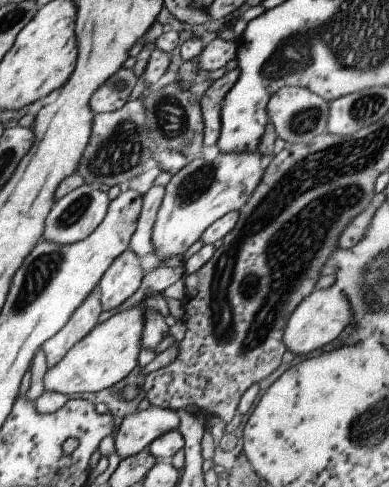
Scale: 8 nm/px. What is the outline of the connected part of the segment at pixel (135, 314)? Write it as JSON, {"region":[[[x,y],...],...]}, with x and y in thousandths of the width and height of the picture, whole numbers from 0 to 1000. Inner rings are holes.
{"region":[[[370,614],[329,634],[288,647],[247,665],[198,706],[172,719],[167,731],[111,768],[111,801],[152,805],[172,813],[188,809],[242,807],[321,776],[352,747],[360,717],[362,678],[368,678]]]}

